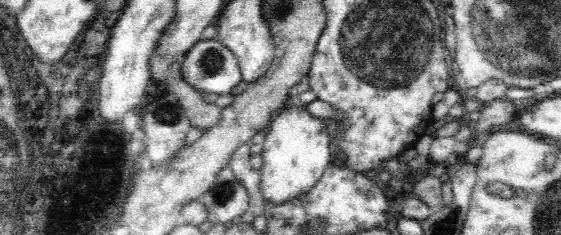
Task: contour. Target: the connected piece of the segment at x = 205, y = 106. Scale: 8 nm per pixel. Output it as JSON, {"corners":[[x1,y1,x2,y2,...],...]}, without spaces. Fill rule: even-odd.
{"corners":[[178,56,172,64,168,64,162,88,175,94,190,121,191,127,198,128,202,132,206,131,220,122,221,108,214,103,204,102,200,97,201,93,182,79,182,75,180,75,181,62,182,57]]}

